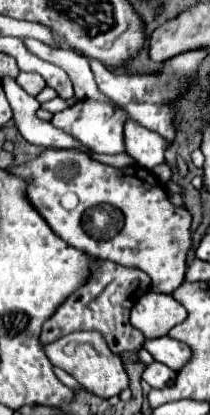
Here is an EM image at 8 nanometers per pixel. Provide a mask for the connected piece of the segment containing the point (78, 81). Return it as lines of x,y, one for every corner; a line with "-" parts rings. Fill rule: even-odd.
24,39
24,45
36,57
60,65
68,73
68,77
72,79
78,99
82,99
82,97
102,97
102,93
98,93
90,63
84,55
78,55
70,49
50,49
48,45
44,45
42,41
36,41
36,39

